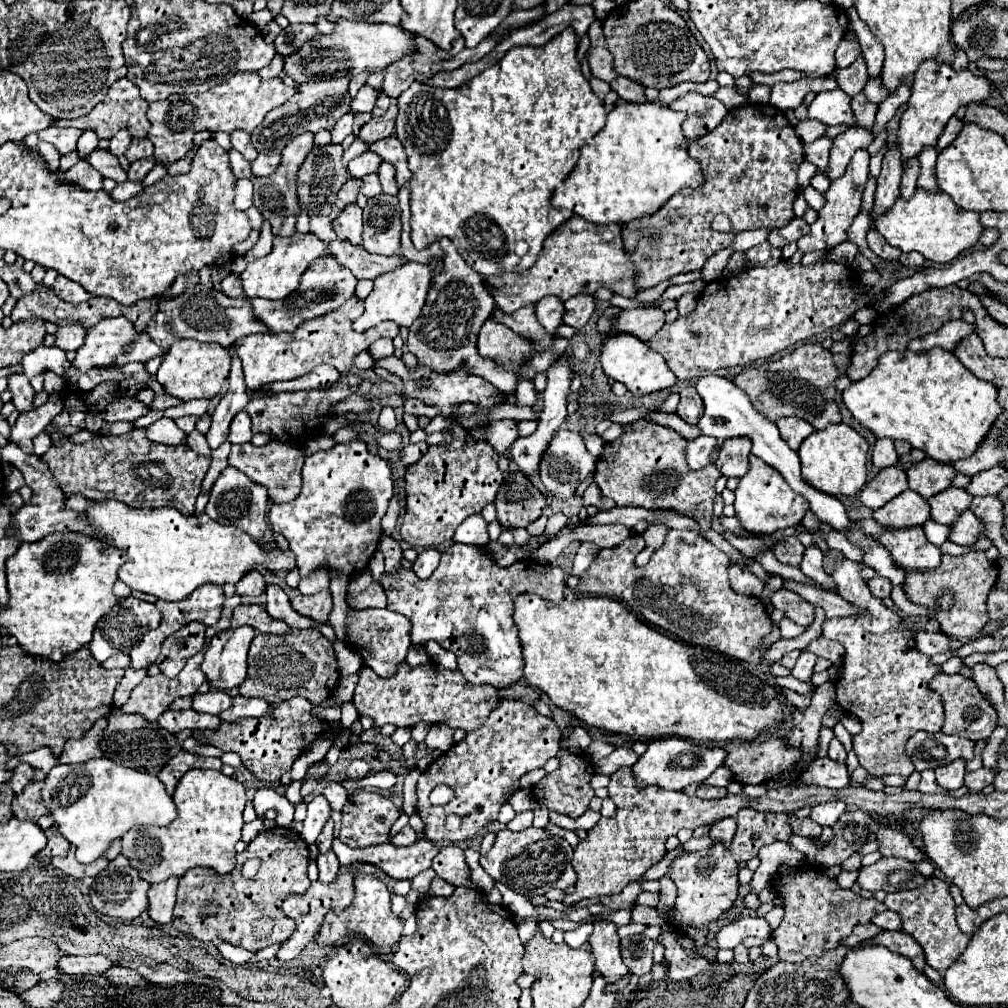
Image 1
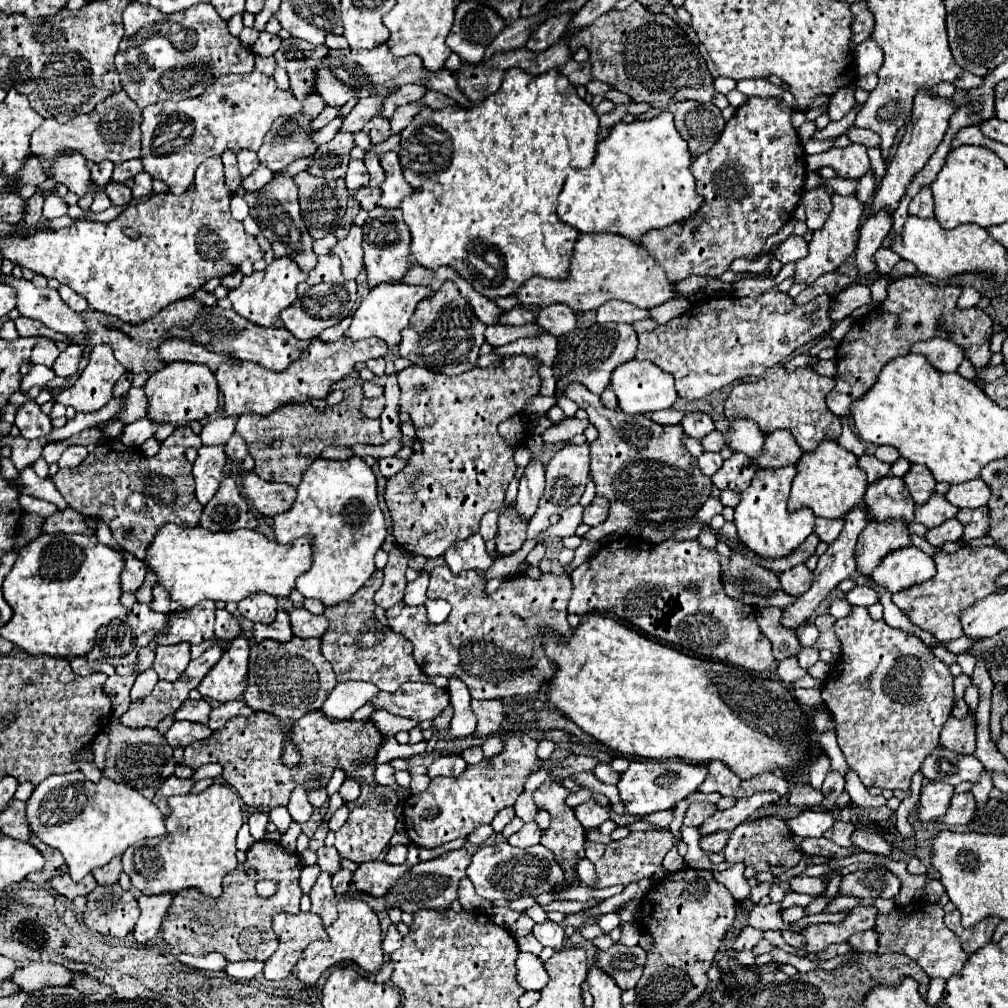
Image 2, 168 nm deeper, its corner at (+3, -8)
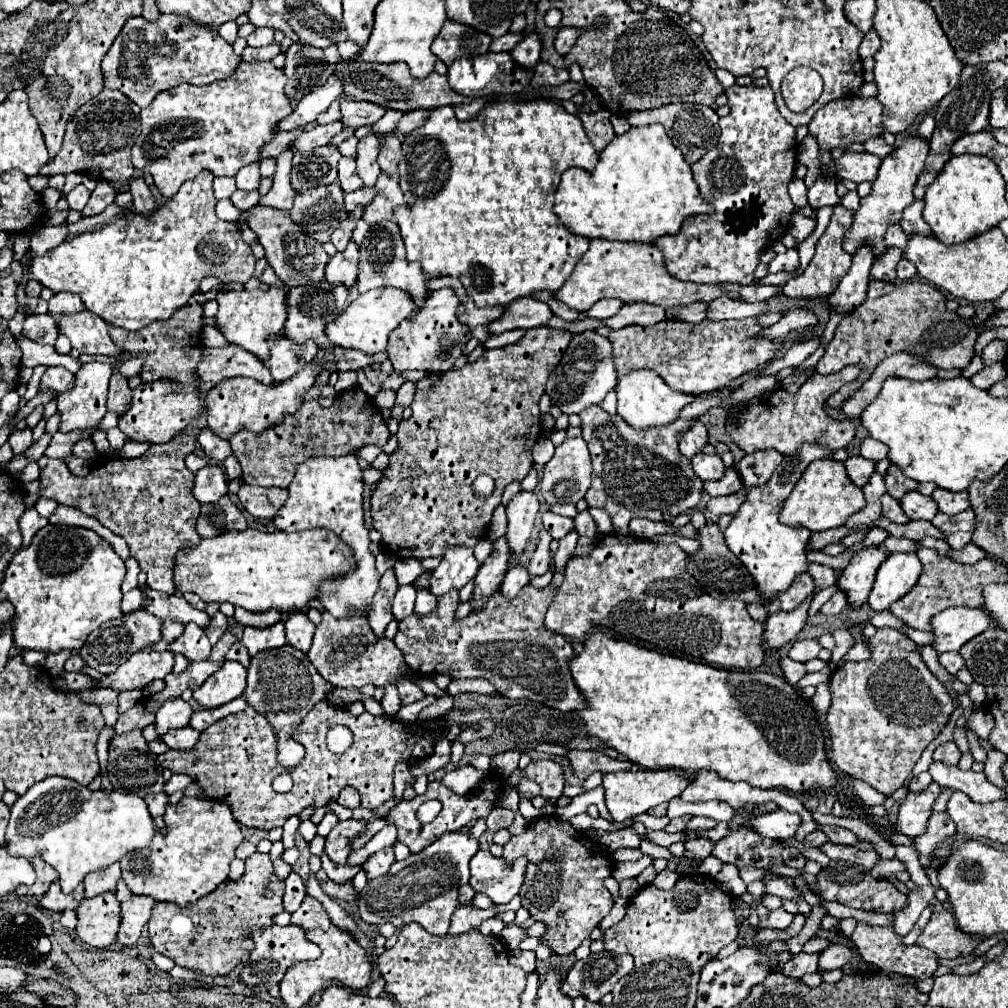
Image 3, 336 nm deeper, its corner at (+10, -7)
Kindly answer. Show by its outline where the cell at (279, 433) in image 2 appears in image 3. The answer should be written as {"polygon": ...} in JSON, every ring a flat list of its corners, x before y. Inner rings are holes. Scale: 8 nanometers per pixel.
{"polygon":[[352,387,336,395,332,407,324,409,318,401,304,401,296,415,286,415,280,423,270,425,264,433,252,433,240,429,232,435,232,453,242,465,242,479,248,485,262,487,288,487,296,467,308,457,338,457,350,455,364,445,382,447,390,437,390,431,372,405,372,399,362,391,362,387]]}

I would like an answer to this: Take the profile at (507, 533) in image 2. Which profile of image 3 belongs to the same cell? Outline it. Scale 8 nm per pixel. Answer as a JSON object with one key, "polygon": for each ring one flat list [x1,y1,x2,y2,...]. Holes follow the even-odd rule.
{"polygon":[[498,537,494,541,494,551,482,563,480,571,476,573,476,577,474,577,474,593,472,593,474,611,482,609,484,601,488,601,490,593,494,593,500,587,500,583,502,583,502,579,506,575,506,569,508,569,508,557,510,557,508,549,510,549,508,539]]}

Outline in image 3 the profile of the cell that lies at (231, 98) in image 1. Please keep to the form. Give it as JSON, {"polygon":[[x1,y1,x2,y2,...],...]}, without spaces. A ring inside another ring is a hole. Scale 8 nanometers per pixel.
{"polygon":[[242,63,228,79,208,85,178,85,176,89,158,93,154,101,142,109,140,145,132,147,132,165,154,177,154,185,164,197,172,197,180,185,192,181,200,169,212,169,214,175,234,175,246,163,260,159,262,147,276,137,278,121,292,113,288,95,284,91,286,75,272,63]]}

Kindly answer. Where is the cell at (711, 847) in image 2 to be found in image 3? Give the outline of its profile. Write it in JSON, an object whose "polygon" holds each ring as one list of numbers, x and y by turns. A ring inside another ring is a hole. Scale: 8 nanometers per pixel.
{"polygon":[[696,837,696,839,686,841,684,855,690,859,706,859,712,853,712,849,714,849,712,839,708,841,708,837]]}

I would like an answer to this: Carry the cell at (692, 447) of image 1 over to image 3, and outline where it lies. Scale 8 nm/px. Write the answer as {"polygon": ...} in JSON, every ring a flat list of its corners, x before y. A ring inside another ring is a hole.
{"polygon":[[698,453,696,457,692,457,692,467,702,481,716,481,724,475,726,469,718,455,706,455,706,453]]}

